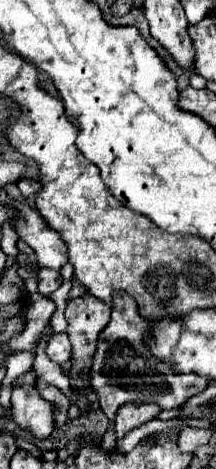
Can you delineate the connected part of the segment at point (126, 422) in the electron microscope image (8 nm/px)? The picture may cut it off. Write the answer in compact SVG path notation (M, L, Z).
M122 404L116 412L114 418L114 432L118 438L122 438L124 434L128 434L130 430L146 424L148 420L156 418L156 414L160 412L160 408L156 408L156 404Z

